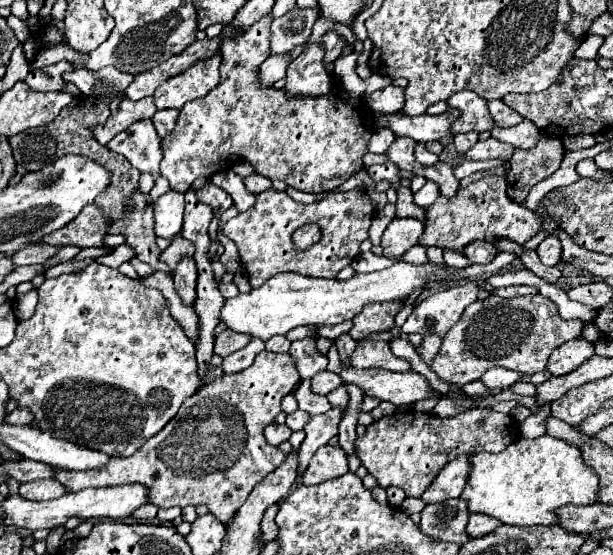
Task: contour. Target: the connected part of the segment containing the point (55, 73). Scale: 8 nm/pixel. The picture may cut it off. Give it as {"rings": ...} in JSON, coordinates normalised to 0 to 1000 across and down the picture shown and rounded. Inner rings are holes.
{"rings":[[[96,112],[96,115],[86,115],[83,123],[67,123],[67,126],[51,126],[47,137],[44,137],[44,151],[57,162],[57,159],[67,159],[67,162],[106,162],[106,155],[113,148],[103,144],[103,133],[106,130],[119,130],[122,119],[116,112]]]}

